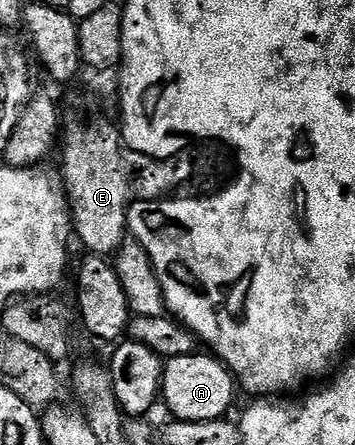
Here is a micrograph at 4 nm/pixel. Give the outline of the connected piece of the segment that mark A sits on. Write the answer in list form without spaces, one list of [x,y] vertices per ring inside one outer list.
[[[198,351],[192,357],[169,357],[164,366],[163,404],[168,404],[177,421],[218,421],[229,416],[228,408],[238,394],[236,378],[228,366],[207,352]]]

